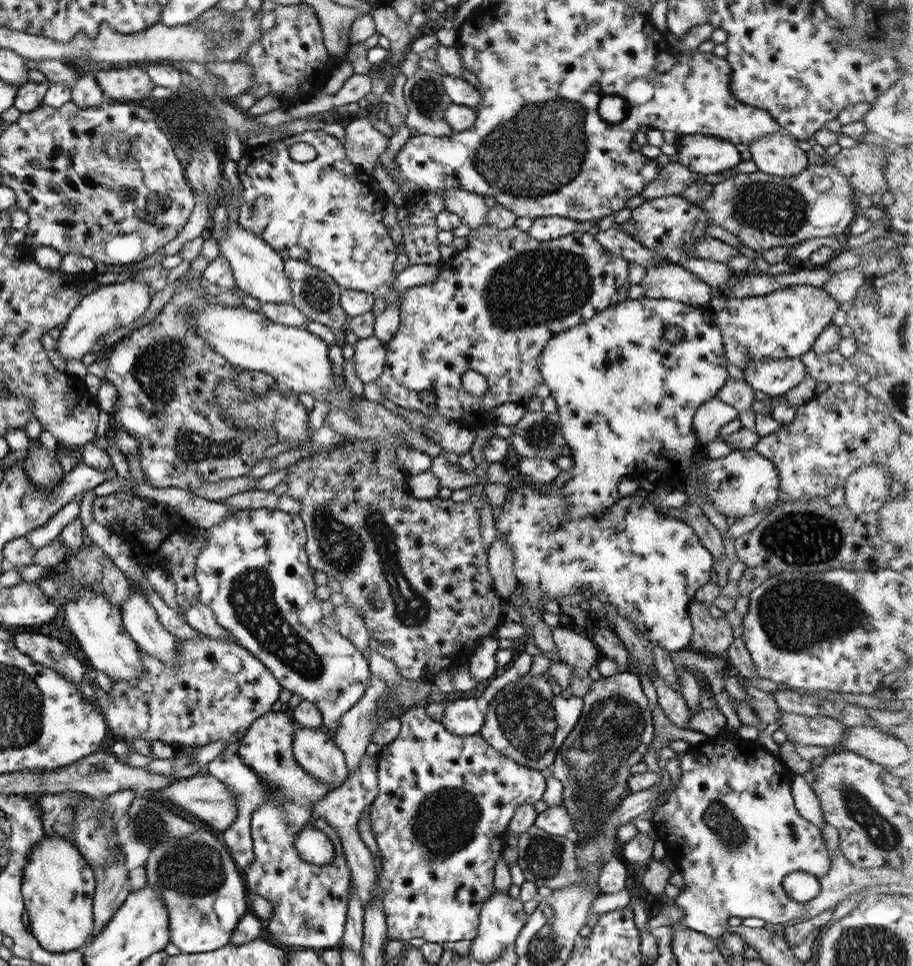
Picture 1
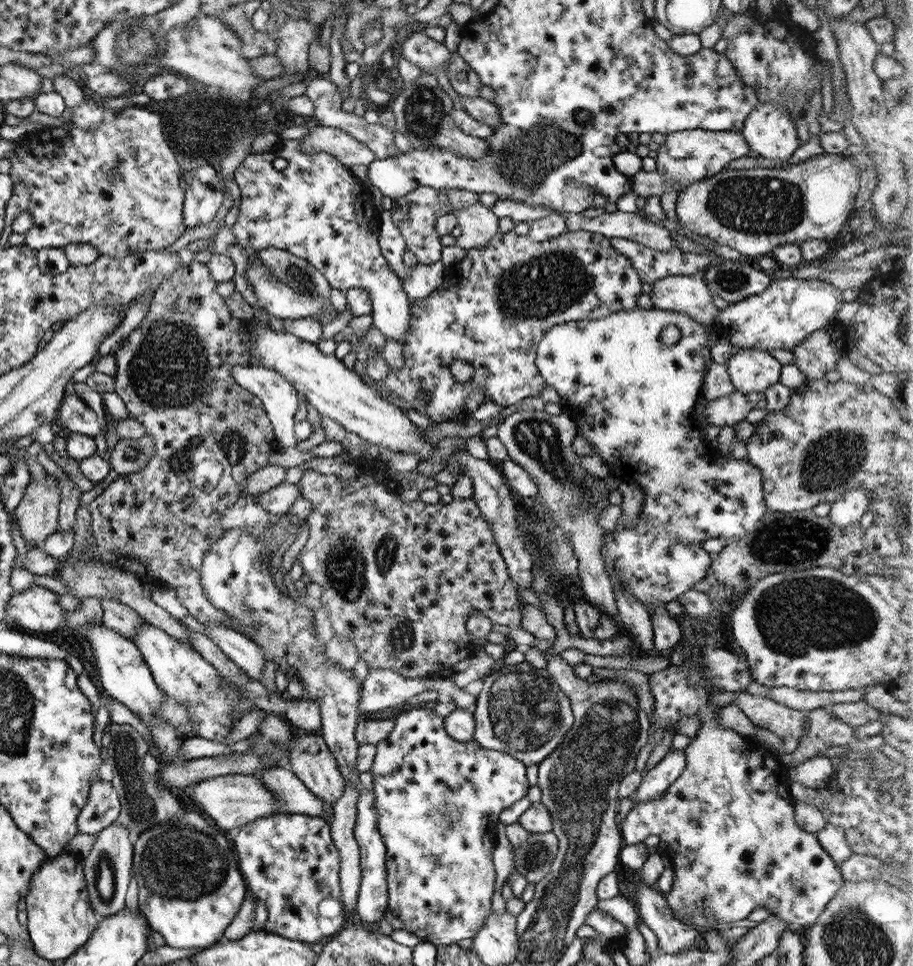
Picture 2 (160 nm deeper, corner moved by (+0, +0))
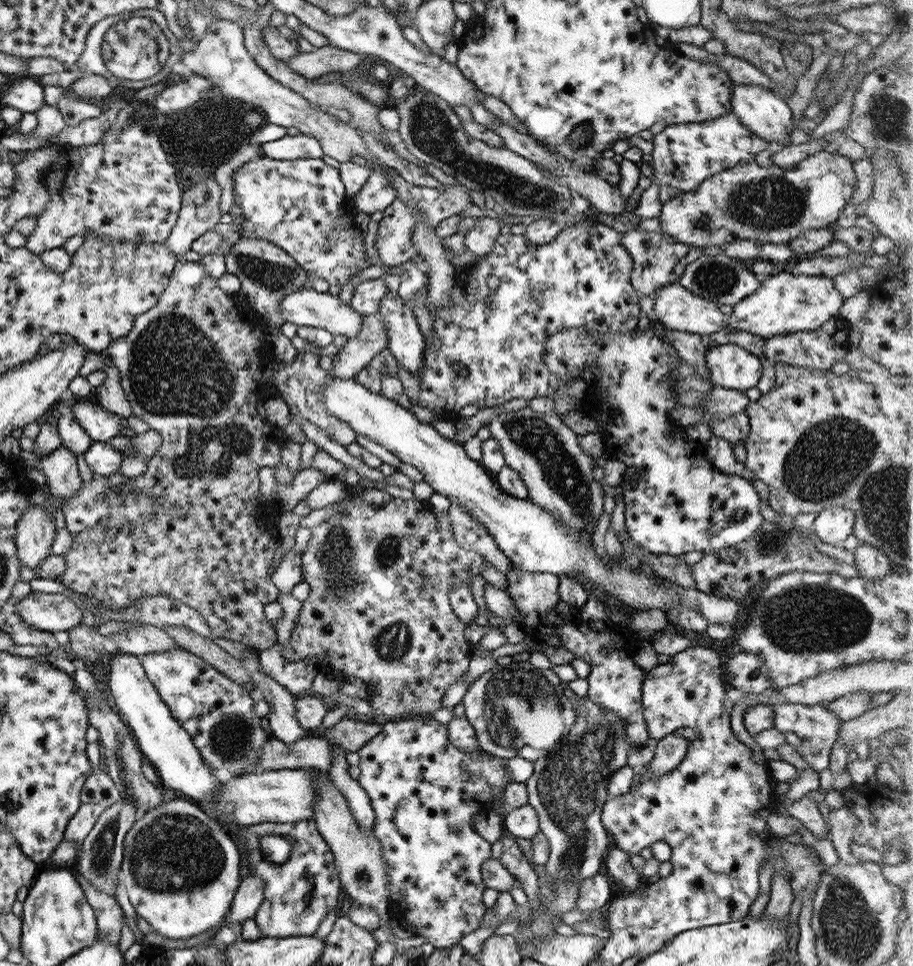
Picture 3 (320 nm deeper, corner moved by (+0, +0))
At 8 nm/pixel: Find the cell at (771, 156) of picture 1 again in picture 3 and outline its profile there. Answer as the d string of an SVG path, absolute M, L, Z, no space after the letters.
M733 83L730 88L730 110L756 137L765 139L772 147L776 144L789 145L787 134L791 130L791 110L779 97L775 97L765 87L753 84Z

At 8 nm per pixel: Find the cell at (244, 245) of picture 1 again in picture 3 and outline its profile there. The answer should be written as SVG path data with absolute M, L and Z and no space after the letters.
M303 289L283 296L279 301L280 312L283 323L291 323L297 327L310 327L322 329L329 332L332 336L343 335L347 339L357 337L359 327L361 327L361 318L353 312L347 304L343 304L338 296L331 296L328 293L315 292L312 289Z

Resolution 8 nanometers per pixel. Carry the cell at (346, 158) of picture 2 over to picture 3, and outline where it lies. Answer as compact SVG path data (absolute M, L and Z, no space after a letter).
M299 132L294 136L285 135L271 142L261 143L259 148L261 157L264 156L265 158L272 158L273 160L297 160L299 158L321 159L322 156L322 150L318 140L315 140L314 136L301 134Z

